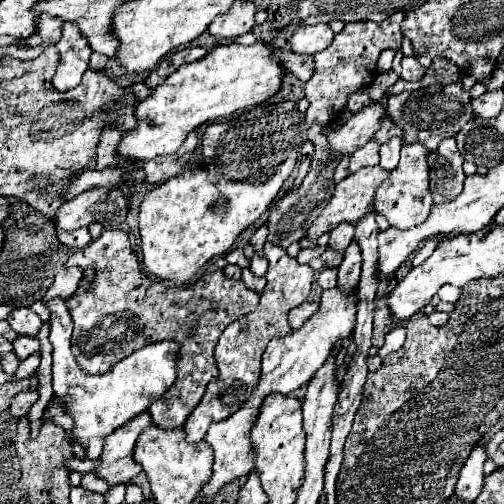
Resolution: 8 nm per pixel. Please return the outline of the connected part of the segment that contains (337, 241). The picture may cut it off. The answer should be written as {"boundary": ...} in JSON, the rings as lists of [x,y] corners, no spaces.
{"boundary":[[[350,222],[338,224],[336,228],[330,230],[328,248],[332,248],[332,250],[342,250],[342,248],[346,248],[346,244],[350,244],[352,238],[354,238],[354,224],[350,224]]]}

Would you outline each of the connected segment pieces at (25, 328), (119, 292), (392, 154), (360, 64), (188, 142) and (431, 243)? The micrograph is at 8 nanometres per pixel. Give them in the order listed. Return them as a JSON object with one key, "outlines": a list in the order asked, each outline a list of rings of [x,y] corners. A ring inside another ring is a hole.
{"outlines":[[[[16,308],[12,314],[10,314],[10,320],[8,324],[12,326],[14,332],[22,334],[22,336],[36,336],[42,328],[42,320],[36,312],[32,312],[30,308]]],[[[122,230],[102,232],[86,248],[74,252],[68,258],[66,266],[84,268],[84,276],[82,276],[78,290],[66,300],[70,316],[74,320],[74,358],[76,358],[78,366],[86,374],[104,374],[118,360],[126,358],[128,354],[132,354],[148,344],[162,342],[162,340],[174,340],[176,344],[180,344],[178,358],[176,358],[176,364],[178,364],[176,382],[162,394],[162,398],[152,400],[148,412],[152,414],[154,424],[158,424],[160,428],[168,430],[168,428],[184,426],[190,412],[200,404],[208,382],[218,374],[216,360],[212,356],[218,336],[224,332],[224,328],[228,324],[232,324],[238,318],[242,318],[244,314],[252,312],[258,306],[260,296],[256,292],[248,290],[242,280],[228,280],[218,266],[212,266],[210,274],[196,280],[194,284],[162,286],[156,280],[152,280],[150,276],[146,276],[136,254],[132,252],[132,248],[128,244],[128,236]]],[[[390,138],[386,144],[380,146],[380,168],[382,170],[392,170],[398,166],[402,144],[404,144],[402,138]]],[[[394,12],[384,22],[360,20],[346,24],[344,30],[334,36],[332,44],[326,50],[314,54],[314,62],[316,62],[314,76],[306,82],[306,98],[310,102],[306,110],[306,126],[310,126],[314,120],[322,126],[330,124],[346,108],[346,100],[350,92],[356,92],[358,88],[364,88],[374,80],[378,54],[386,48],[400,50],[402,16],[404,12]]],[[[192,130],[190,136],[184,140],[182,148],[170,156],[160,156],[158,160],[150,160],[150,164],[144,164],[142,168],[146,170],[146,182],[148,184],[162,184],[168,178],[176,176],[182,172],[186,162],[190,160],[194,148],[198,144],[198,130]]],[[[432,238],[432,240],[428,240],[416,254],[414,254],[414,260],[412,260],[412,266],[418,266],[418,264],[422,264],[432,252],[434,252],[434,248],[438,246],[438,242]]]]}

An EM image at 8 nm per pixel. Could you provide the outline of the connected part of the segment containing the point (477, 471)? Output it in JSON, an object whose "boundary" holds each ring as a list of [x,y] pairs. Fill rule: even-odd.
{"boundary":[[[482,442],[472,448],[472,452],[458,476],[458,484],[456,484],[456,492],[454,492],[452,500],[474,502],[478,498],[478,492],[482,490],[482,484],[484,484],[482,468],[486,462],[486,448],[488,448],[488,444],[482,444]]]}

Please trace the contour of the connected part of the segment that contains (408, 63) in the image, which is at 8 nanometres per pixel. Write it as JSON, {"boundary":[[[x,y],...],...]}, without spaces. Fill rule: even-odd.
{"boundary":[[[404,56],[402,58],[402,74],[400,74],[400,78],[408,80],[408,82],[414,82],[420,76],[424,76],[424,68],[420,66],[420,62],[414,56]]]}

